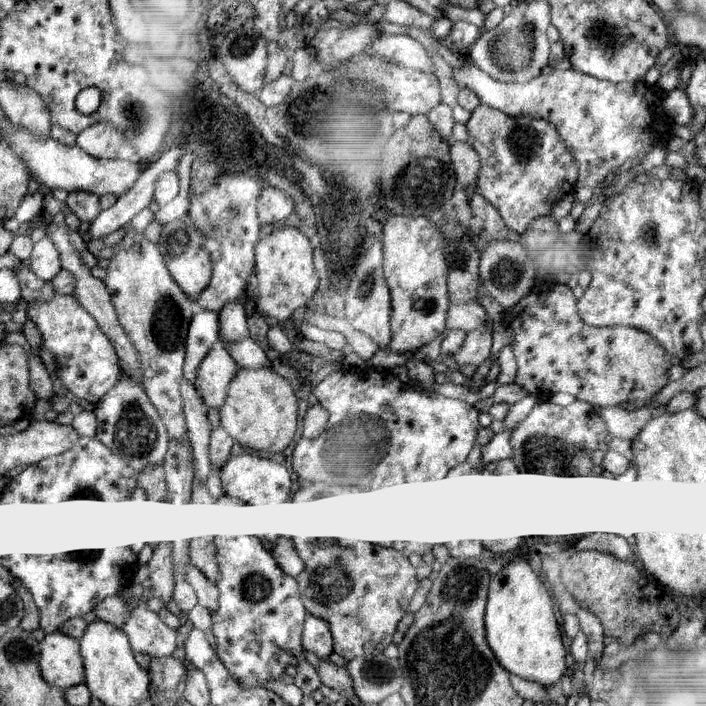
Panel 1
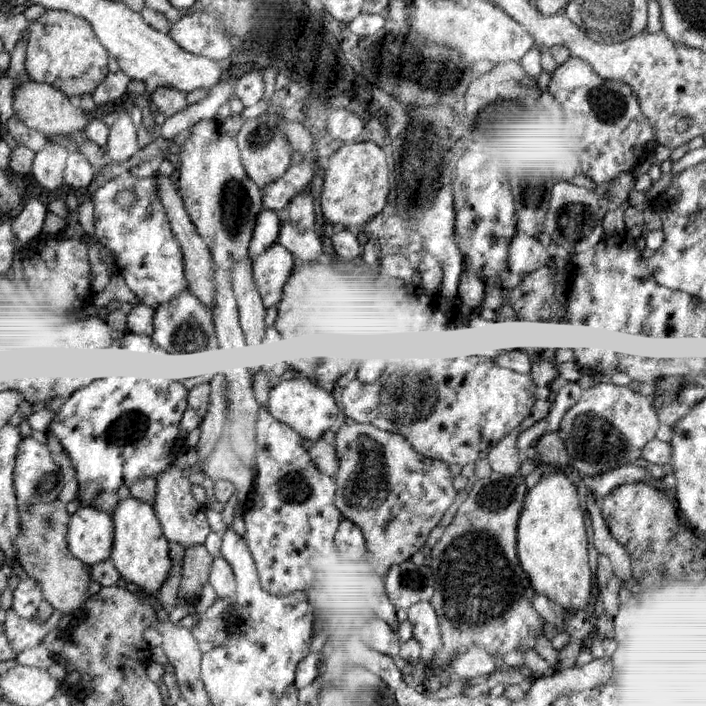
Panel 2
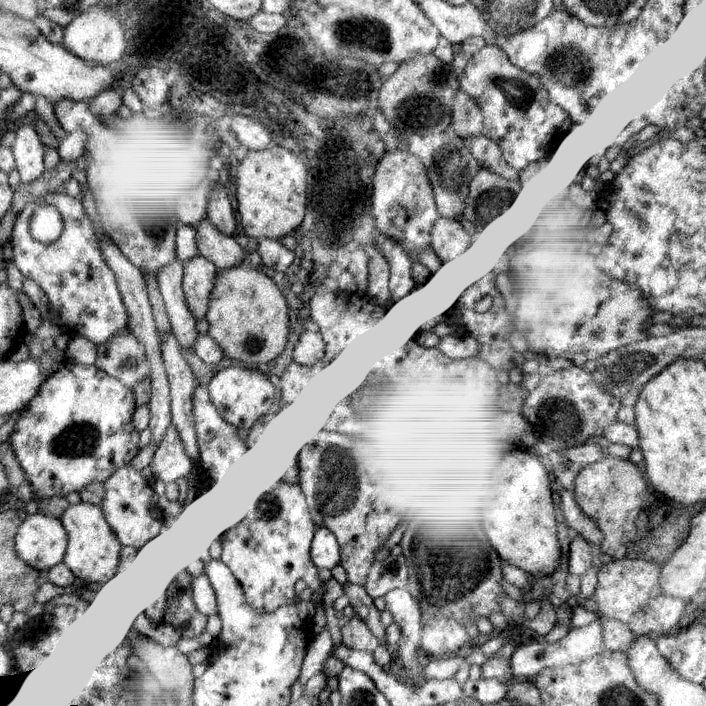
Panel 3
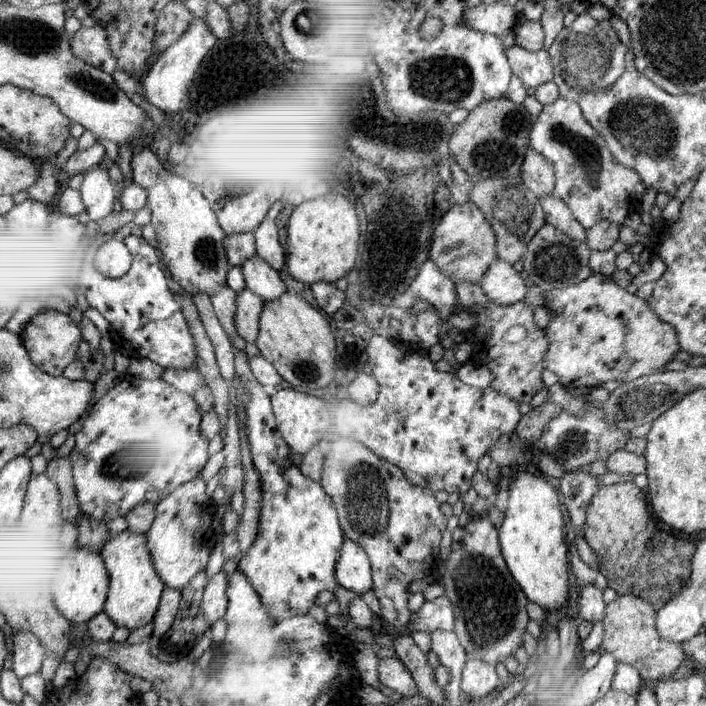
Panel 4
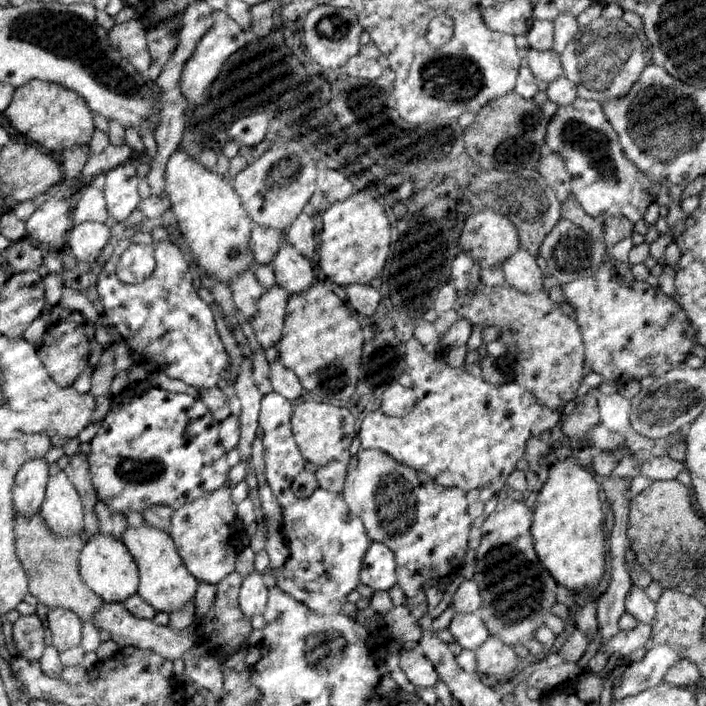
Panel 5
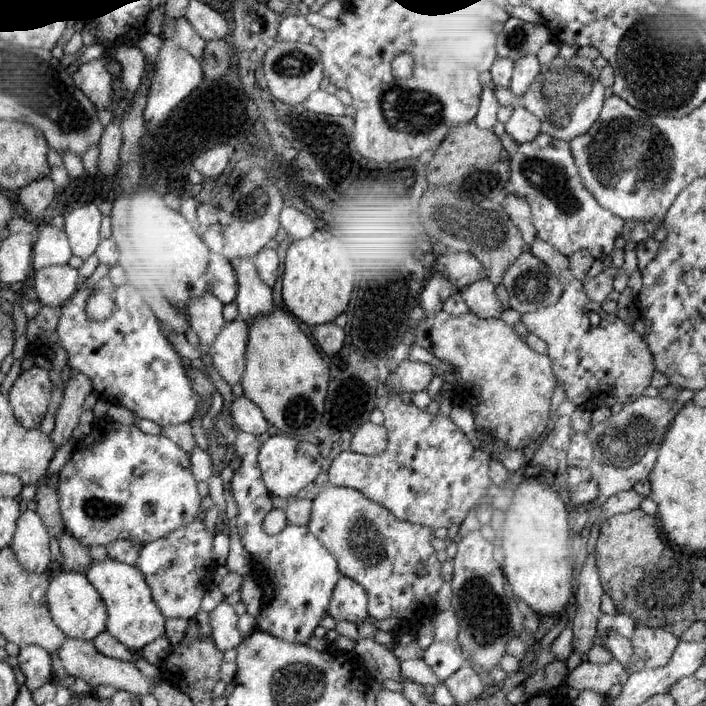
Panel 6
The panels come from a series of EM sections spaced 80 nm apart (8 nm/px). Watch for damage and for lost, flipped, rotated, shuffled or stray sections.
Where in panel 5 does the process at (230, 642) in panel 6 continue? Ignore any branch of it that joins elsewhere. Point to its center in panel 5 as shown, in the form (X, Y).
(255, 597)

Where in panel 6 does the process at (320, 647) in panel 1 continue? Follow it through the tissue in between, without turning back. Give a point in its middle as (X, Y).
(350, 603)

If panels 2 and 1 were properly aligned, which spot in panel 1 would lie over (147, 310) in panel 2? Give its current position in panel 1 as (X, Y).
(91, 407)

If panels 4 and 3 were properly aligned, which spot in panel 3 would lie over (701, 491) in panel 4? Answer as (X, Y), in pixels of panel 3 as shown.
(696, 459)

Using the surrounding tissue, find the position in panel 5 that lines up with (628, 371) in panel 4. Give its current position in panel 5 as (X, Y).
(659, 370)

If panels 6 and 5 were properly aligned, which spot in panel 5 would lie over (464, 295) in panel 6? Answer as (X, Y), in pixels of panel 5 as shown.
(500, 260)

